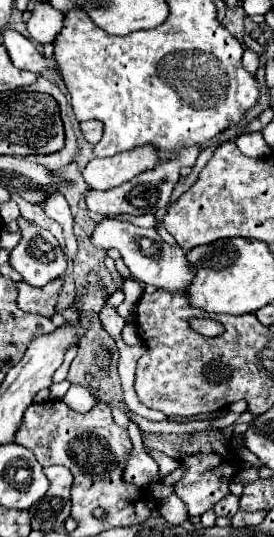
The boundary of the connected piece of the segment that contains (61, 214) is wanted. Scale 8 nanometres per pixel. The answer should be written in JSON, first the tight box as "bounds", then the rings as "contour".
{"bounds":[42,192,76,258],"contour":[[[52,192],[46,196],[46,202],[42,204],[44,212],[56,220],[62,228],[64,228],[64,238],[66,238],[66,246],[64,246],[64,252],[68,258],[74,258],[76,256],[76,238],[72,234],[72,226],[74,226],[74,218],[70,214],[70,208],[68,208],[68,202],[64,198],[62,192]]]}

